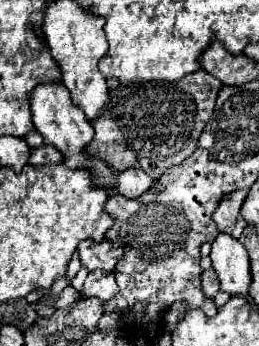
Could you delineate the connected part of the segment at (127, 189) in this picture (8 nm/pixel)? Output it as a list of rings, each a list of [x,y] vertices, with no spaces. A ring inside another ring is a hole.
[[[128,168],[118,176],[118,192],[124,198],[138,198],[150,186],[154,186],[154,178],[150,178],[144,170],[138,170],[138,168]]]

